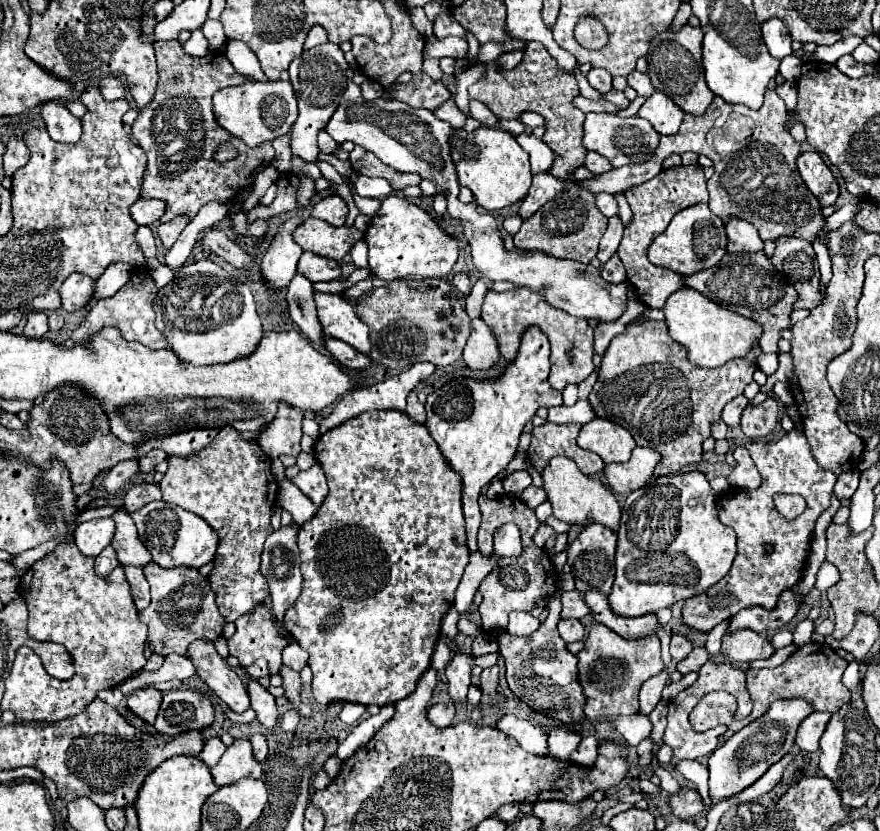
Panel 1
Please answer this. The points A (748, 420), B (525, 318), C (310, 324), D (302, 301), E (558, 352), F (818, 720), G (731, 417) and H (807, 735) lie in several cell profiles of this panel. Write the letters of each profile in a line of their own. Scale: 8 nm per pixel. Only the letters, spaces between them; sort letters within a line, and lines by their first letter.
A
B E
C D
F H
G

